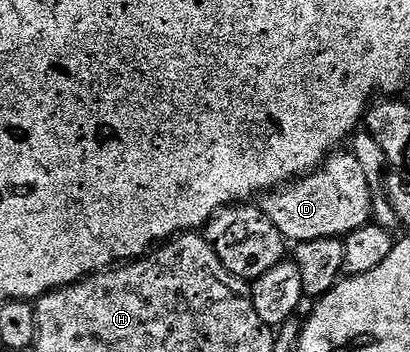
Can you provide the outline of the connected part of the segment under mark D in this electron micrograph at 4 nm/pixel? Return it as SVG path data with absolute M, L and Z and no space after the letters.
M333 152L317 169L271 190L259 198L258 207L292 243L339 238L369 224L372 217L372 185L364 165L352 153Z

